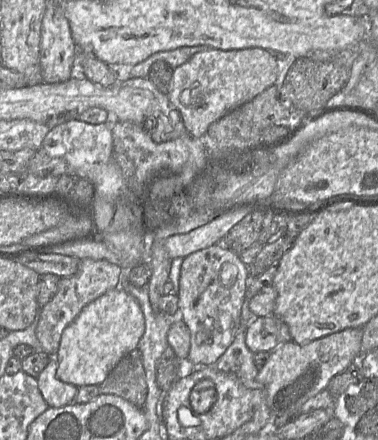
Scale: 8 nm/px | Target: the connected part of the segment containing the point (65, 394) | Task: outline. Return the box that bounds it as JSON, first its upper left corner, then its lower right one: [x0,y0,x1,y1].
[37,356,78,408]

